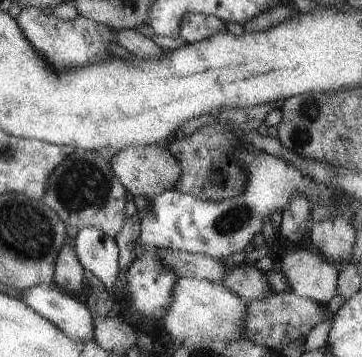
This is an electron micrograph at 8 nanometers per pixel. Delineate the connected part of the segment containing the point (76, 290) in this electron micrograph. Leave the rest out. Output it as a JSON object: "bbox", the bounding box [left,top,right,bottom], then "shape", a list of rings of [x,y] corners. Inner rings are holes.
{"bbox":[53,226,86,296],"shape":[[[66,226],[66,241],[64,241],[64,245],[56,255],[53,279],[57,286],[76,296],[83,292],[86,284],[85,270],[78,262],[74,246],[68,241],[69,239],[74,239],[78,233],[77,228]]]}

